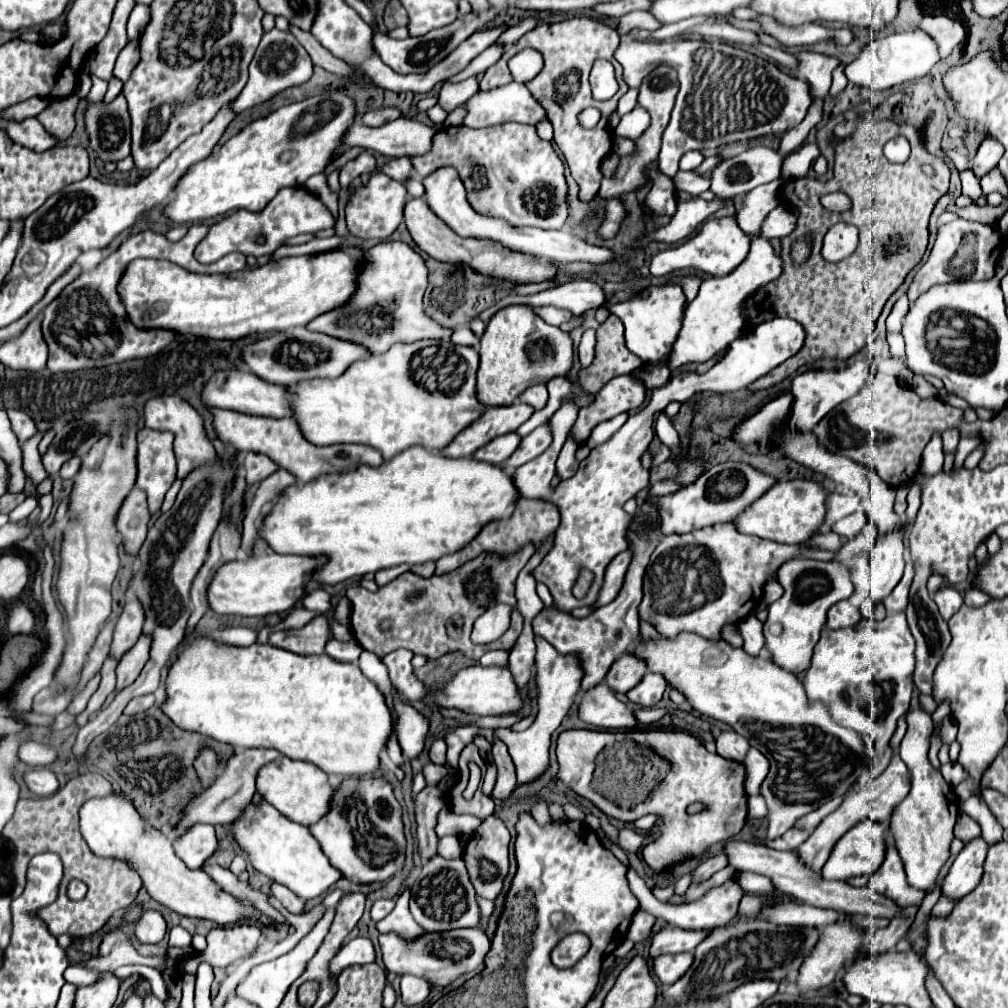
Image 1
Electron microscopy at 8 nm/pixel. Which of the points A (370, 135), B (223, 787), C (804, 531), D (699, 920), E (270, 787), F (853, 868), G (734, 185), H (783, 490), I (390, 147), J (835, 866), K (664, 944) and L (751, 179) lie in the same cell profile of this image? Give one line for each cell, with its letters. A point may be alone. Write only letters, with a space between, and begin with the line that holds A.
A I
B
C H
D
E
F J
G L
K

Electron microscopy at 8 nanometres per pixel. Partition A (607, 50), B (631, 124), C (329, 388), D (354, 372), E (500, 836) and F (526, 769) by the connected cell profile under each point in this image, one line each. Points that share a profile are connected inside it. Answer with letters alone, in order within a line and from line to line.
A
B
C D
E
F

